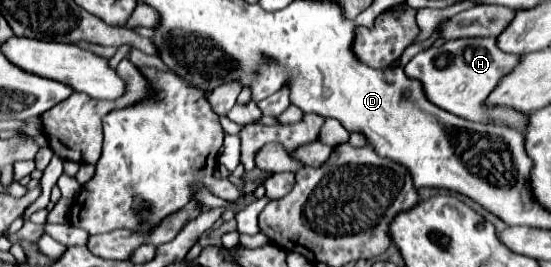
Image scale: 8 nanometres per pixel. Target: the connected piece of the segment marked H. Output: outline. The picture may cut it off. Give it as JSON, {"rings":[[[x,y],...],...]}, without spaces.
{"rings":[[[454,39],[446,41],[440,47],[430,47],[420,51],[412,61],[404,67],[406,77],[418,79],[424,87],[424,93],[430,103],[438,105],[440,109],[468,119],[468,121],[486,121],[490,113],[482,109],[482,99],[490,95],[490,89],[506,75],[514,65],[518,65],[520,57],[510,53],[502,53],[496,45],[496,39]]]}

